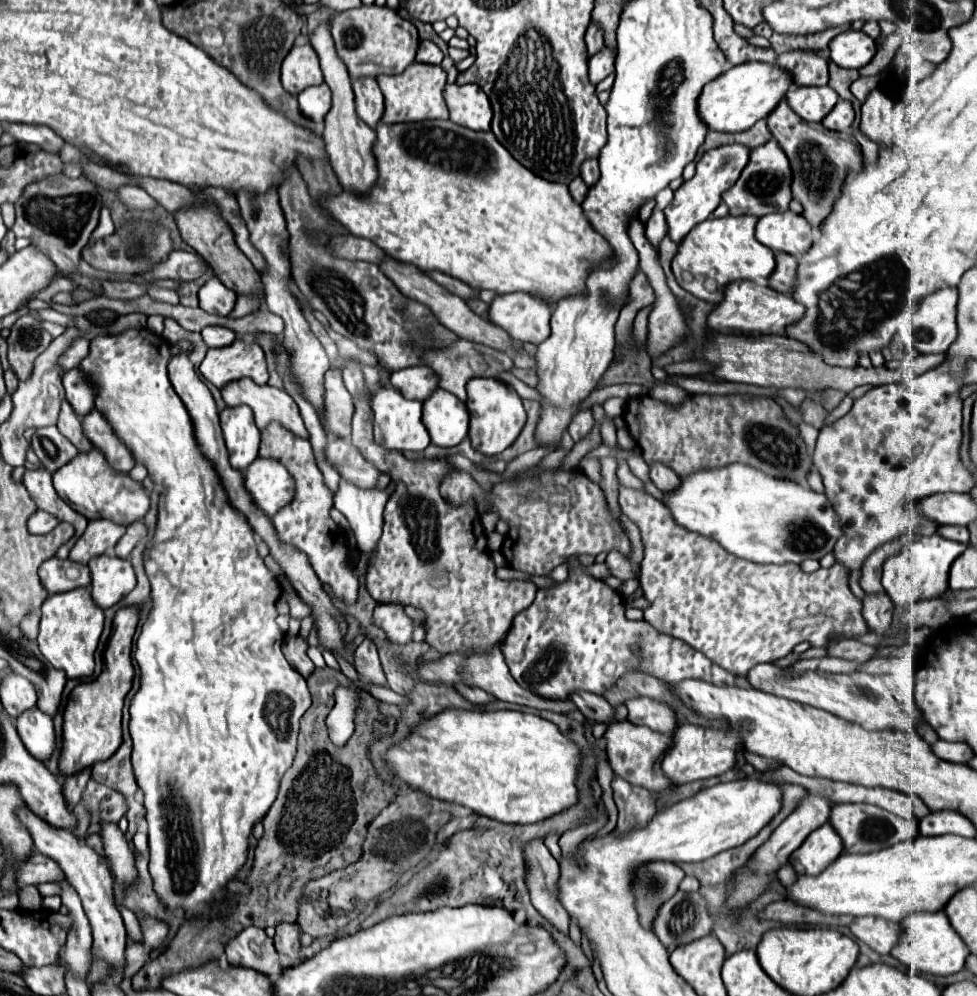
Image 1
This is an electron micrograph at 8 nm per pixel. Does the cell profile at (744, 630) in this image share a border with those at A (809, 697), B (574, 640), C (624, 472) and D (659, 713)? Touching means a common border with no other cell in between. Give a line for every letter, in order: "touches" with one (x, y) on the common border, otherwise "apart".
A: touches (757, 664)
B: touches (694, 649)
C: touches (629, 486)
D: apart

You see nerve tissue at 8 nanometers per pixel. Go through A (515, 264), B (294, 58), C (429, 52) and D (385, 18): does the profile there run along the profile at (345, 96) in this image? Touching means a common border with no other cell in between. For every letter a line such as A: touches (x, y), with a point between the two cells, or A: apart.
A: touches (375, 165)
B: touches (318, 59)
C: apart
D: touches (337, 52)

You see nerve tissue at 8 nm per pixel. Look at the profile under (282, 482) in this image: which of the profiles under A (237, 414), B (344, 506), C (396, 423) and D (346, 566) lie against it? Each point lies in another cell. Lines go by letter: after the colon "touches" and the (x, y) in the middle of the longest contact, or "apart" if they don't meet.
A: touches (250, 465)
B: apart
C: apart
D: touches (291, 477)

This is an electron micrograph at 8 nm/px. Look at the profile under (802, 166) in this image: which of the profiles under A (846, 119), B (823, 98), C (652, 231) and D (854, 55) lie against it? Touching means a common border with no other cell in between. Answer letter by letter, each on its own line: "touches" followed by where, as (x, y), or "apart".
A: touches (835, 130)
B: touches (794, 111)
C: apart
D: apart

